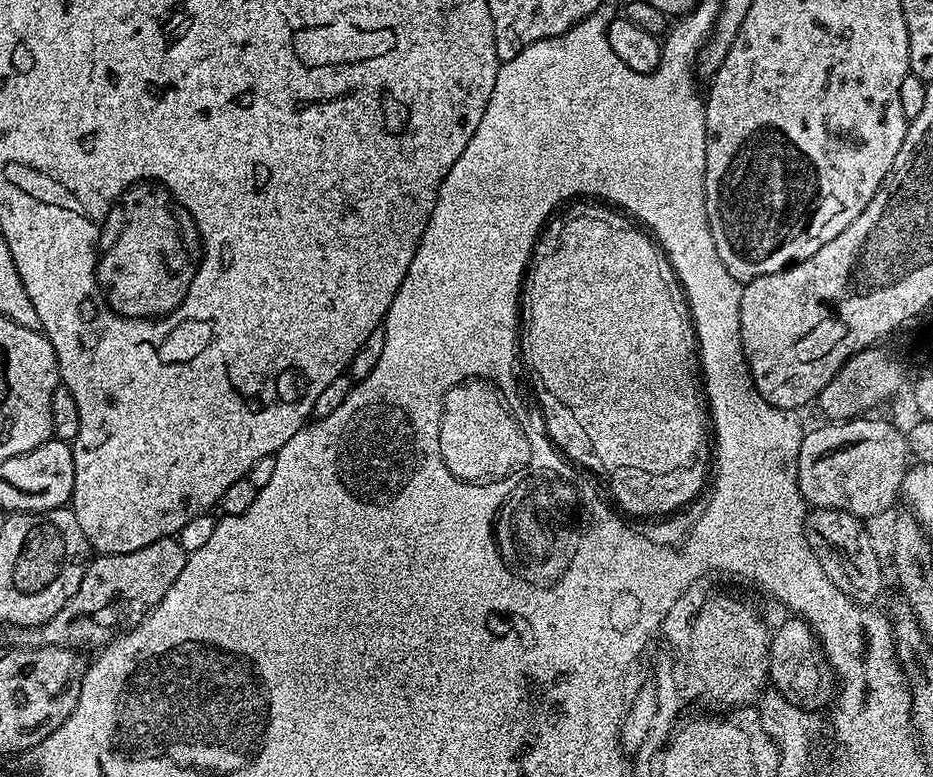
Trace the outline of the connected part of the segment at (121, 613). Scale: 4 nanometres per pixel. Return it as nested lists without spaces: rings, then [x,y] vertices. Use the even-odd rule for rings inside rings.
[[[176,538],[159,540],[130,554],[100,554],[89,559],[82,586],[78,586],[74,598],[70,598],[70,602],[66,602],[66,606],[62,606],[62,610],[50,618],[50,622],[21,631],[19,643],[42,648],[72,646],[80,636],[80,624],[93,624],[96,628],[120,628],[116,630],[136,627],[154,606],[162,602],[166,590],[174,586],[178,574],[182,574],[182,566],[186,566],[188,552],[178,541]]]

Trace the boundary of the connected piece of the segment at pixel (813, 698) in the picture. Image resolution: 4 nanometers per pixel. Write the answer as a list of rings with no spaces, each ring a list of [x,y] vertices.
[[[799,618],[788,619],[792,620],[782,621],[780,629],[771,633],[768,675],[780,678],[783,693],[804,694],[808,705],[821,706],[829,701],[834,692],[834,673],[828,664],[828,657],[824,655],[811,624]]]

